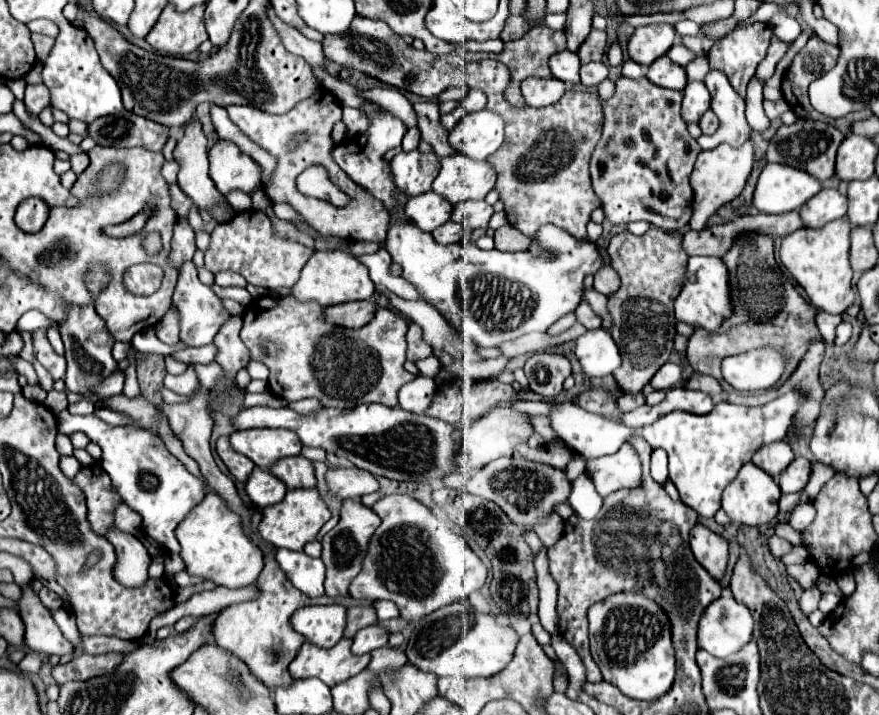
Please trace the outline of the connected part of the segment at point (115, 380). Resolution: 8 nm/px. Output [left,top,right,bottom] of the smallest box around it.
[95,374,125,398]

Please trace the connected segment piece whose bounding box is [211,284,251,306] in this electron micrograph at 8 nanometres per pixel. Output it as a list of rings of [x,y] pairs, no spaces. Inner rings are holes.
[[[211,284],[211,290],[213,290],[221,300],[231,298],[231,300],[241,302],[243,306],[247,306],[247,304],[251,302],[251,296],[249,296],[249,292],[247,292],[245,288],[221,288],[221,286],[217,286],[217,284]]]

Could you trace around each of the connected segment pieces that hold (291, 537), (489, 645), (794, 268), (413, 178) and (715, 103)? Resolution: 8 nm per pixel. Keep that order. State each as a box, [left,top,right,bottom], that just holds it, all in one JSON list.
[[257,488,331,550],[407,602,519,676],[779,218,855,314],[391,150,439,196],[697,72,753,150]]

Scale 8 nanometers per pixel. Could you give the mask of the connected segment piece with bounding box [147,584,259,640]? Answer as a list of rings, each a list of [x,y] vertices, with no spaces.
[[[255,584],[245,586],[245,588],[237,588],[237,590],[229,590],[229,588],[217,586],[215,590],[193,594],[187,602],[177,604],[171,610],[165,610],[163,614],[157,614],[151,620],[151,626],[149,626],[149,632],[147,632],[147,640],[155,640],[155,632],[161,626],[173,626],[183,616],[201,618],[201,616],[207,616],[207,614],[217,614],[223,608],[227,608],[229,604],[245,602],[245,600],[251,600],[251,598],[257,598],[257,596],[259,596],[259,588]]]

